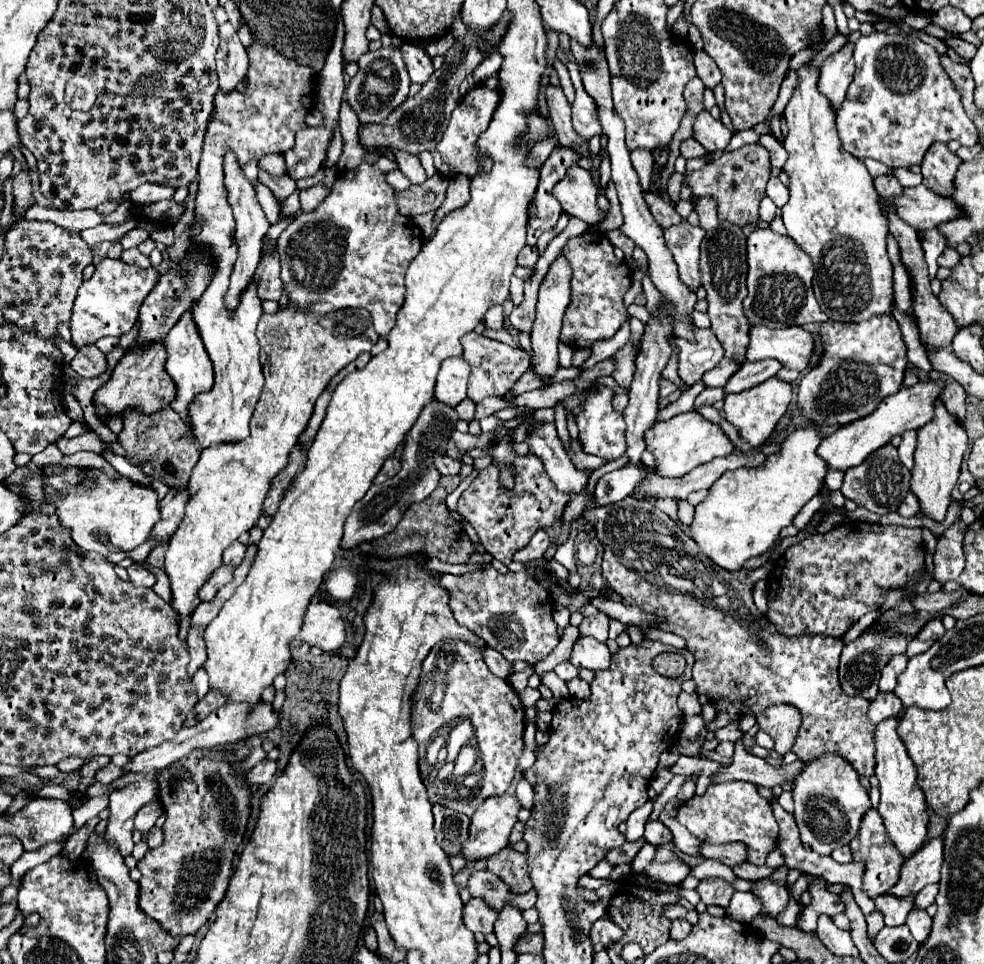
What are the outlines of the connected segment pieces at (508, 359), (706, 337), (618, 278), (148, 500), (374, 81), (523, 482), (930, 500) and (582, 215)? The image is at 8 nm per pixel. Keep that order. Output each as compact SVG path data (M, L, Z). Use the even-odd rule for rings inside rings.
M476 332L466 334L462 338L462 346L464 346L462 356L470 364L470 370L472 370L470 382L468 382L468 398L474 400L476 404L490 396L503 397L530 366L530 354L524 352L522 348L510 348L498 340L486 338Z
M694 326L694 336L694 342L674 338L674 344L678 348L678 374L687 386L698 382L702 378L702 372L716 368L725 353L712 328Z
M574 236L566 242L562 256L572 266L572 294L570 306L564 314L560 340L574 348L590 348L598 340L612 338L628 320L624 294L630 288L632 270L624 260L614 256L614 246L606 236L596 236L592 242L582 236Z
M68 468L66 472L62 472L60 476L52 476L48 478L48 488L54 490L60 490L64 494L62 500L58 500L58 518L60 522L72 530L72 538L74 542L88 550L88 552L98 552L102 556L108 556L108 554L114 554L114 552L132 552L134 548L138 548L142 542L146 542L146 538L150 536L154 524L160 520L160 508L158 508L158 496L152 488L146 488L146 486L140 486L128 478L120 478L120 480L112 480L108 478L106 474L102 474L100 470L92 470L92 476L96 478L96 488L90 490L90 492L76 492L74 484L80 482L82 474L86 472L80 472L76 468Z
M380 48L376 52L366 52L358 60L358 74L348 84L348 102L354 108L354 112L360 116L362 124L368 122L382 122L388 118L388 114L398 108L410 88L410 78L406 72L406 66L402 62L398 48Z
M530 454L530 456L520 456L516 460L514 490L504 490L498 484L498 468L492 464L472 480L468 490L462 492L458 500L458 512L476 530L486 552L508 566L512 562L512 556L528 544L528 540L536 534L536 530L550 528L554 520L562 516L568 500L570 498L566 494L558 492L552 486L548 474L542 468L542 462L534 454Z
M942 400L934 402L934 418L918 428L918 446L914 452L914 468L912 468L912 492L920 500L920 510L934 518L934 520L944 520L944 514L950 506L950 492L958 482L960 474L960 462L962 456L968 448L968 436L964 424L944 408Z
M572 166L568 170L566 178L554 188L554 196L570 216L578 216L586 224L602 222L608 216L608 212L600 212L596 204L598 188L594 186L590 174L580 166Z

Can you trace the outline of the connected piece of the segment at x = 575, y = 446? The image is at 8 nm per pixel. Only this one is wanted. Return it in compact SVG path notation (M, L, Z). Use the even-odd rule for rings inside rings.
M572 440L572 450L576 452L576 456L574 456L574 464L576 464L576 468L584 468L584 470L596 470L596 468L600 468L602 464L604 464L604 460L600 460L598 456L590 456L590 454L584 454L582 452L582 446L580 446L580 442L578 440Z

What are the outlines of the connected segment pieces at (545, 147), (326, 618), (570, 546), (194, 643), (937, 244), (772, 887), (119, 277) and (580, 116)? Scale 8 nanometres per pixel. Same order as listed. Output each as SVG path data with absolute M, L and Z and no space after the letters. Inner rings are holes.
M552 136L552 138L542 140L540 144L536 144L534 150L532 150L532 160L530 160L528 164L530 164L530 166L532 166L532 164L534 164L534 166L542 166L544 160L548 158L548 154L554 150L556 144L558 144L558 136Z
M322 600L310 602L304 614L302 632L298 634L298 640L310 646L318 646L326 652L332 652L342 646L344 638L346 638L344 622L340 618L338 608Z
M571 530L567 541L558 547L554 559L562 564L569 571L577 572L577 558L575 548L576 530Z
M190 628L188 632L188 654L190 654L190 662L188 662L188 674L194 676L198 672L198 668L202 668L204 660L206 660L206 646L204 646L204 628Z
M924 230L918 234L922 248L924 248L925 260L928 266L928 273L930 280L936 278L937 270L939 268L937 260L938 256L944 252L946 248L946 238L938 232L938 230Z
M758 880L752 890L764 904L762 912L768 912L772 918L776 918L778 912L782 912L788 904L788 890L784 886L772 884L768 880Z
M104 258L96 266L92 278L78 288L78 296L70 318L70 334L74 346L82 348L86 344L94 344L104 336L126 334L134 326L140 304L156 286L156 282L158 282L158 272L154 268L142 270L138 266L128 266L122 258L118 260Z
M566 62L566 66L570 70L570 78L572 78L574 88L576 88L576 102L572 106L572 126L574 126L574 132L580 136L580 140L588 142L590 138L602 134L600 120L596 116L596 102L584 90L576 64Z

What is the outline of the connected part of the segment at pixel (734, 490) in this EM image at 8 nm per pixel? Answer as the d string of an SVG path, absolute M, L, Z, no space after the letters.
M798 428L784 442L782 450L774 456L768 456L766 462L758 468L740 468L732 472L724 472L708 490L708 496L696 506L694 522L690 524L690 534L698 544L700 552L704 552L714 564L724 570L740 570L746 560L762 556L768 552L776 540L780 538L782 528L790 526L794 516L802 510L802 506L814 498L822 486L822 480L828 472L824 460L816 456L816 448L820 444L820 434L814 428Z

